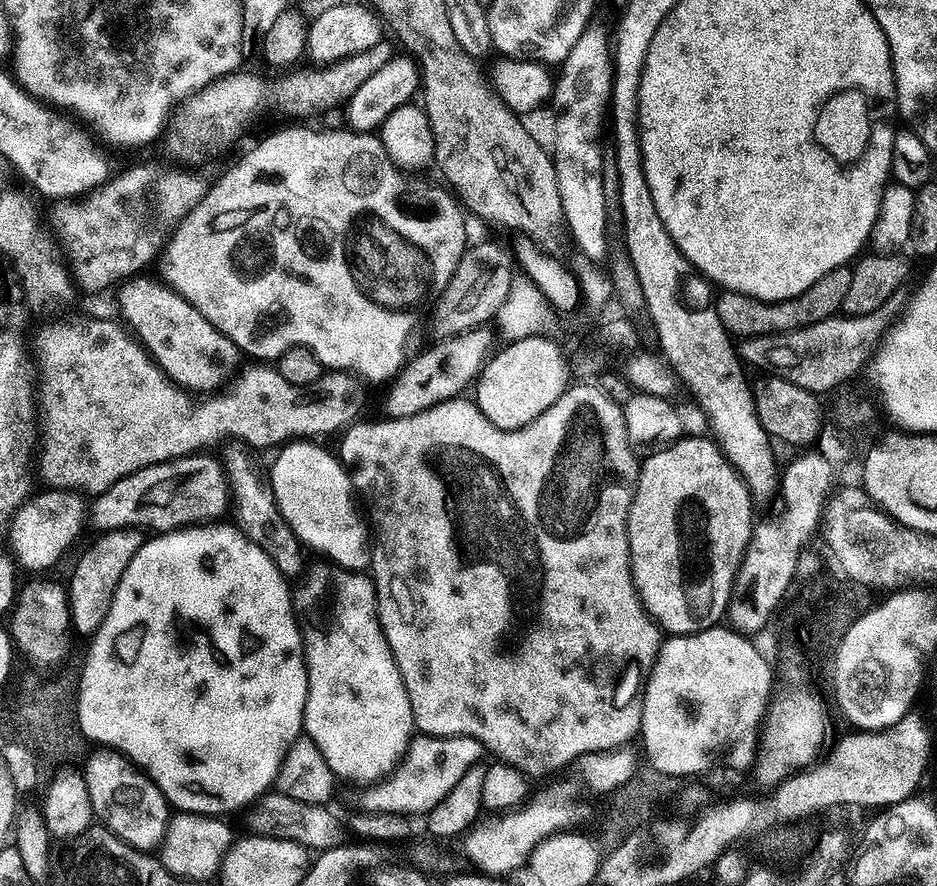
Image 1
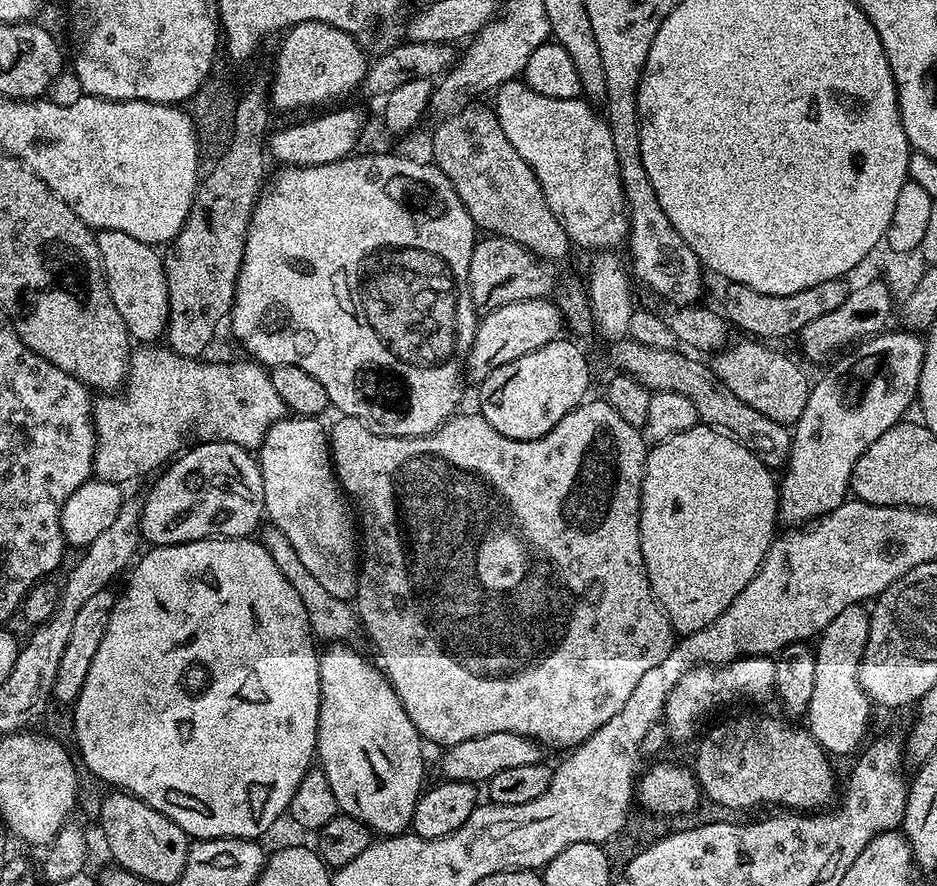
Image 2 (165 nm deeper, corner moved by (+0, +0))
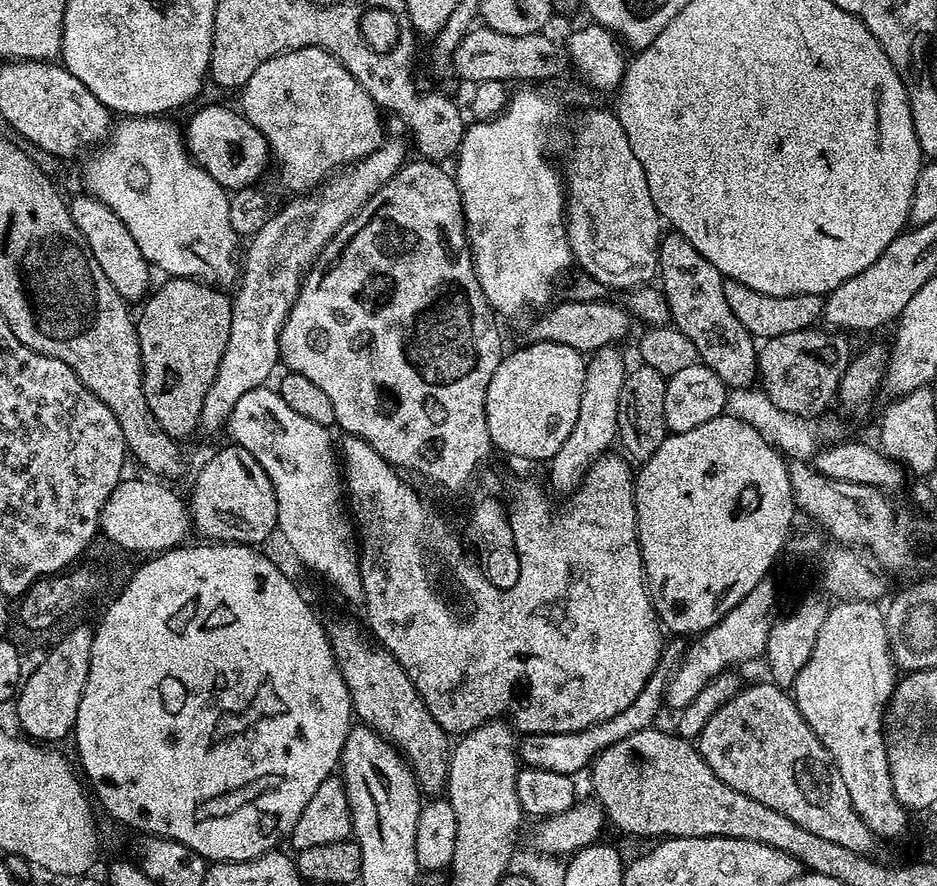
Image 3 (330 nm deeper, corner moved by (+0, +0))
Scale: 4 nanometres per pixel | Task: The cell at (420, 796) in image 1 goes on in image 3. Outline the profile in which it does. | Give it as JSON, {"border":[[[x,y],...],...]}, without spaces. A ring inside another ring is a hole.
{"border":[[[669,643],[662,653],[662,663],[656,667],[650,674],[650,678],[646,682],[646,686],[642,686],[642,690],[638,694],[638,698],[634,698],[634,702],[630,706],[626,706],[626,710],[622,710],[622,714],[614,714],[614,718],[603,720],[600,724],[595,724],[589,728],[583,728],[577,732],[534,732],[525,735],[518,744],[518,756],[527,767],[537,768],[538,770],[554,770],[554,774],[566,774],[575,777],[576,772],[580,772],[589,767],[596,755],[602,750],[606,750],[610,746],[614,746],[614,742],[618,742],[622,738],[630,738],[630,734],[634,734],[643,728],[651,728],[657,723],[656,715],[660,712],[660,704],[665,703],[666,689],[670,679],[670,670],[675,669],[682,659],[682,648],[676,644]]]}

